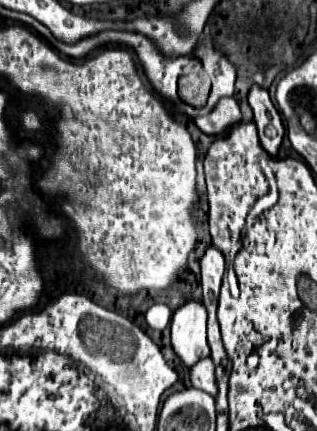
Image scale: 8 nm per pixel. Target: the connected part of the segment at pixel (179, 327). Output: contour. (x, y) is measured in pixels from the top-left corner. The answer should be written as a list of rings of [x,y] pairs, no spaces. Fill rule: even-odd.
[[[187,301],[171,317],[171,345],[181,361],[191,367],[209,355],[207,345],[207,311],[199,301]]]

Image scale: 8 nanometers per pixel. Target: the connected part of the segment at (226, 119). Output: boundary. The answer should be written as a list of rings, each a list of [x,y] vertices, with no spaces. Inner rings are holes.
[[[221,97],[221,101],[217,101],[213,111],[209,111],[207,115],[197,115],[193,121],[203,133],[219,135],[227,131],[231,125],[241,121],[241,111],[233,97]]]

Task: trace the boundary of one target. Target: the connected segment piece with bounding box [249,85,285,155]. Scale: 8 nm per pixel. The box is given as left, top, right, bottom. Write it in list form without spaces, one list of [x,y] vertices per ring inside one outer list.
[[[253,85],[249,91],[249,105],[255,115],[255,125],[259,129],[259,139],[263,149],[271,155],[277,155],[277,149],[285,135],[285,127],[283,127],[279,111],[269,99],[267,89]]]

